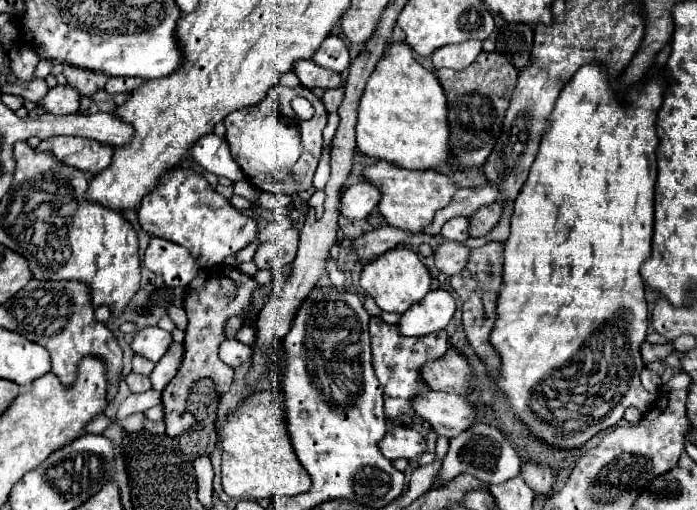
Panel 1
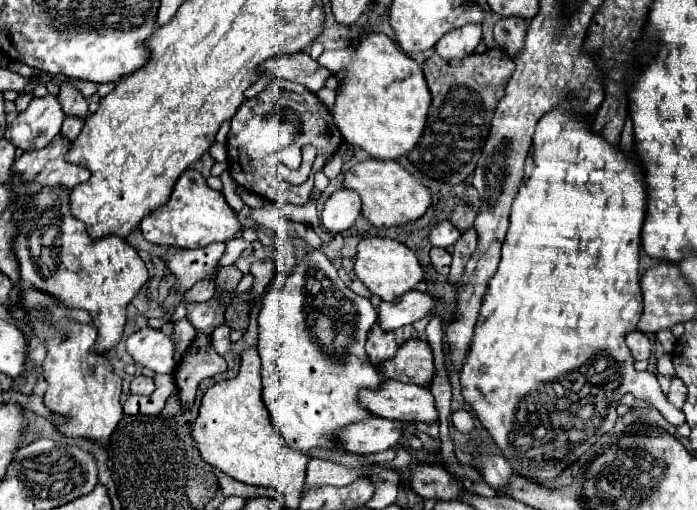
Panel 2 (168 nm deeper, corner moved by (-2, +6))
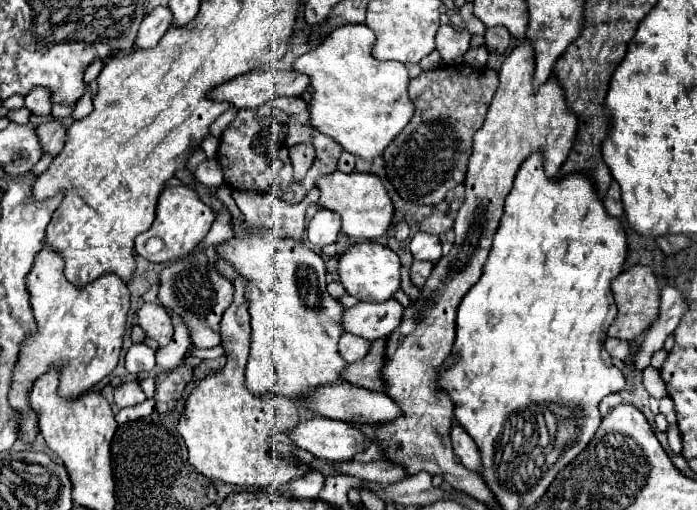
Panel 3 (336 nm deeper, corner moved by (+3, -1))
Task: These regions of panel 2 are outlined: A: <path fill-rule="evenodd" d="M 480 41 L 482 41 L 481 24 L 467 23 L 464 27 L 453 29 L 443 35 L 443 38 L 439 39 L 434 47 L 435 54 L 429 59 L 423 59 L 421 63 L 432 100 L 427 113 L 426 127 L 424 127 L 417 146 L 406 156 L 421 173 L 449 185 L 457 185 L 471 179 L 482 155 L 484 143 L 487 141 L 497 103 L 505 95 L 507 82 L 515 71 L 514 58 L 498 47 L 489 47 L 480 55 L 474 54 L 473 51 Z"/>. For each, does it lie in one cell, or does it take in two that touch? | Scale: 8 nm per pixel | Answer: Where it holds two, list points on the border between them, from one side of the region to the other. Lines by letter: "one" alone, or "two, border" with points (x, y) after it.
A: two, border (435, 54), (450, 58), (463, 58), (468, 54), (473, 54)

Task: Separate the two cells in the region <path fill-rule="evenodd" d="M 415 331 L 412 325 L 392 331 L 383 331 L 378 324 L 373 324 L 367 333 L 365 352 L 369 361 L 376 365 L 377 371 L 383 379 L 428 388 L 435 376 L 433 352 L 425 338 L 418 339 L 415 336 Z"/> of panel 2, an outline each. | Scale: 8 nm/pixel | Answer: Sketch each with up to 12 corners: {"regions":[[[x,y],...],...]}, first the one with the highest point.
{"regions":[[[373,324],[365,343],[374,365],[392,359],[406,339],[416,335],[412,325],[383,331]],[[425,338],[406,339],[376,365],[383,379],[428,388],[434,357]]]}

